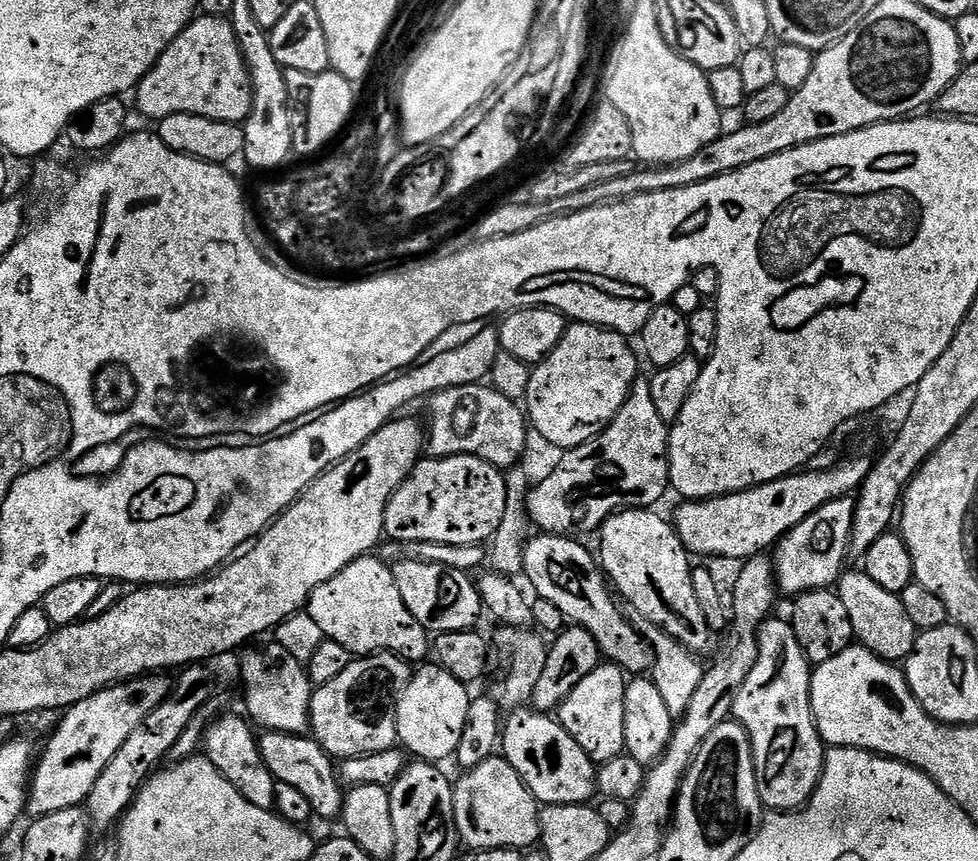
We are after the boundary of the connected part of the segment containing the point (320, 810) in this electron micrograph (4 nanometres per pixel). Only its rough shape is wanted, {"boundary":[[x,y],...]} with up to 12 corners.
{"boundary":[[264,732],[260,753],[277,782],[319,816],[341,815],[333,757],[311,735]]}

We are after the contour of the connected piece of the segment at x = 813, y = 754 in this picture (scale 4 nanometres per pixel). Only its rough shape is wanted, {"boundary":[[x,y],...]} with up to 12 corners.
{"boundary":[[787,619],[756,634],[732,716],[761,805],[808,803],[826,745],[813,665]]}

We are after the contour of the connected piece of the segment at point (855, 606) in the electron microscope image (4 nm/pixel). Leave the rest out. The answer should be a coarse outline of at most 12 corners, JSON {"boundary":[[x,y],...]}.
{"boundary":[[862,570],[838,591],[853,637],[903,662],[918,629],[897,593]]}

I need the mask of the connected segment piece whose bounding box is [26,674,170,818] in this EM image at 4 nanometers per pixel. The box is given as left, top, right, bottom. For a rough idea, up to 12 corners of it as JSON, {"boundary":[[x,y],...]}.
{"boundary":[[134,676],[67,709],[30,776],[35,818],[80,808],[169,694]]}

